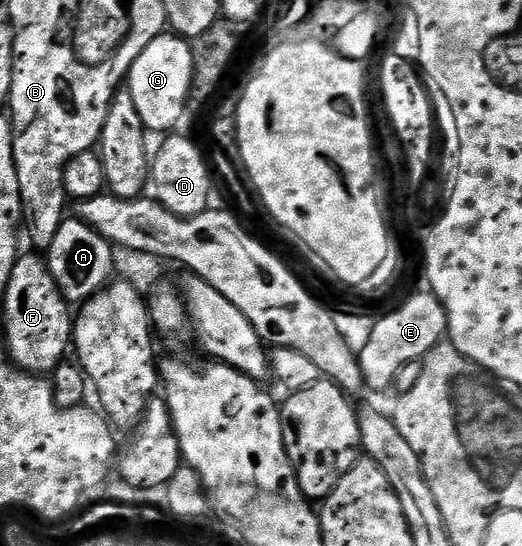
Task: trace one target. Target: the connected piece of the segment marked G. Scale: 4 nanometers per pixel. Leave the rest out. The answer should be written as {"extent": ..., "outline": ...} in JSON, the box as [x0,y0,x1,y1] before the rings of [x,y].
{"extent":[125,34,193,134],"outline":[[[164,34],[153,38],[153,42],[141,50],[141,58],[133,62],[125,86],[133,94],[137,114],[141,114],[141,122],[148,133],[167,134],[180,127],[179,119],[184,119],[187,110],[187,95],[191,92],[192,78],[193,54],[191,44],[184,37]]]}

